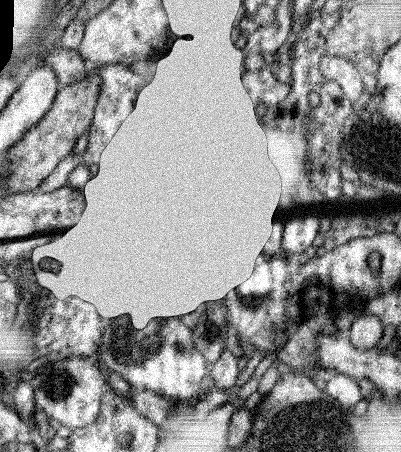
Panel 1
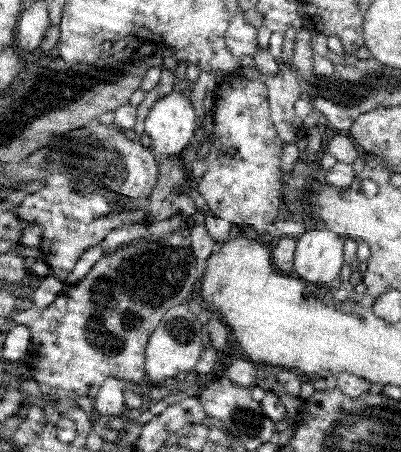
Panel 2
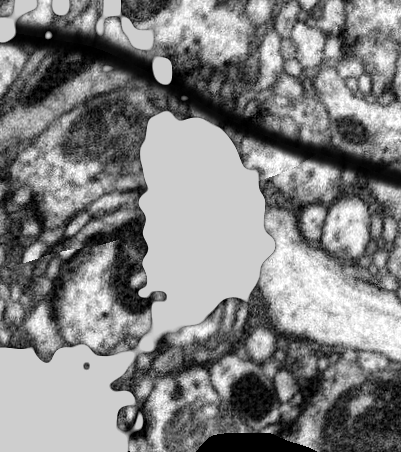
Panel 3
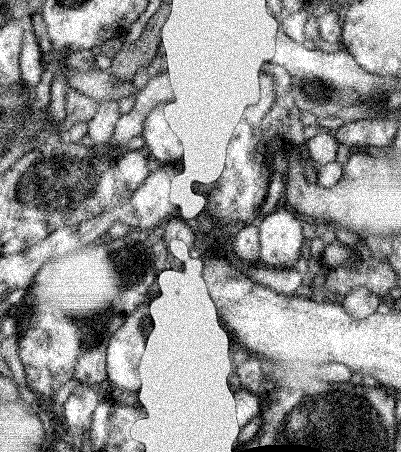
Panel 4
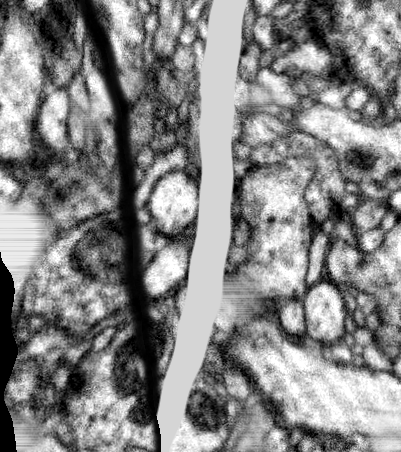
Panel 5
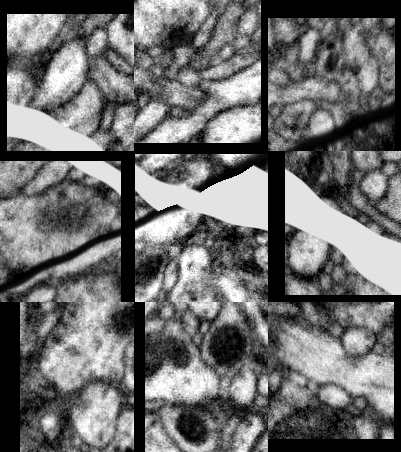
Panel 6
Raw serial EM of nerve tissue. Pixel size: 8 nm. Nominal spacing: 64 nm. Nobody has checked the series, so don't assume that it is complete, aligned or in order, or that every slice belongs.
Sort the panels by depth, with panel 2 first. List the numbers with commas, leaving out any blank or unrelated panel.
2, 3, 5, 4, 6, 1

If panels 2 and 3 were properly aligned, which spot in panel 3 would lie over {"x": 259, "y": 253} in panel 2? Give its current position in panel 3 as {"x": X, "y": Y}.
{"x": 289, "y": 219}

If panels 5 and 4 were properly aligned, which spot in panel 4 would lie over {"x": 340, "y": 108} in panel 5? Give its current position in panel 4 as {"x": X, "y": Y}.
{"x": 297, "y": 36}

